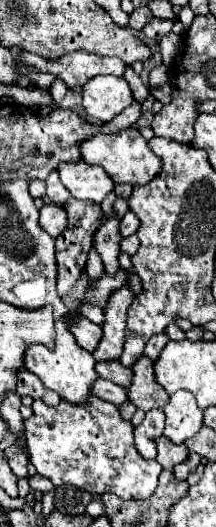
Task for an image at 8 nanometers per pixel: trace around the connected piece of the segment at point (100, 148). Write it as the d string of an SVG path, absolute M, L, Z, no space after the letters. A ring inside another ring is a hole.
M135 127L123 129L121 133L97 133L79 145L81 159L89 165L99 165L109 173L115 183L131 183L131 185L145 185L149 177L155 177L161 171L161 159L149 149L147 141Z

